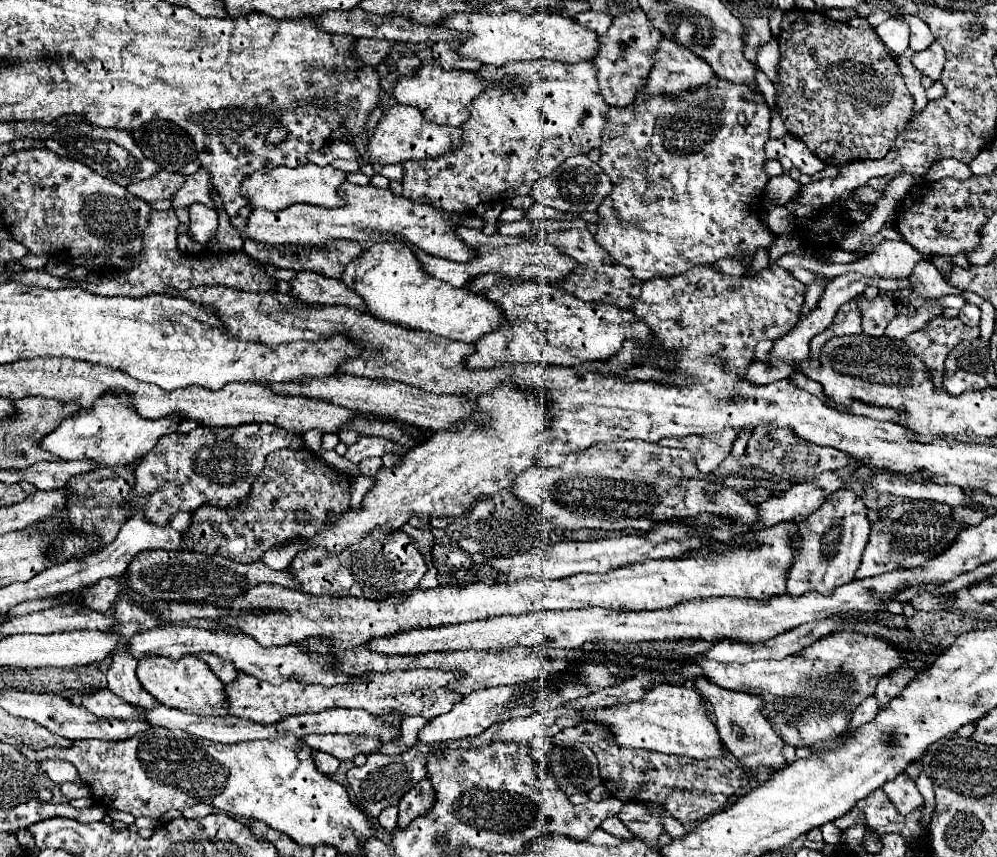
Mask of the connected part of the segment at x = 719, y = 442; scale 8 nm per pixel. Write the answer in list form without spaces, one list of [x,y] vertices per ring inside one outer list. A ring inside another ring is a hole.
[[[724,429],[724,433],[710,433],[710,435],[688,435],[688,437],[668,437],[660,439],[662,447],[680,447],[688,449],[694,457],[694,463],[700,473],[712,473],[722,459],[726,459],[732,451],[732,443],[736,441],[734,429]]]

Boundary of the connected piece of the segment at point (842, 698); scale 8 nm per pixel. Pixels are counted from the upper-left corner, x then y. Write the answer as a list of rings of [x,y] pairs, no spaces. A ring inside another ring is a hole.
[[[840,631],[820,637],[802,653],[788,655],[780,661],[752,661],[752,663],[720,663],[704,655],[682,655],[672,659],[658,657],[660,663],[668,665],[672,661],[702,667],[702,677],[722,689],[742,691],[762,697],[762,715],[770,721],[772,729],[782,737],[784,743],[792,747],[810,749],[818,741],[834,739],[850,727],[854,709],[870,695],[878,681],[888,673],[888,669],[906,665],[916,671],[928,667],[926,661],[908,661],[890,643],[862,633]]]

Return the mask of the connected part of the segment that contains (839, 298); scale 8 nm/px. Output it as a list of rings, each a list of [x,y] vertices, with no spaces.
[[[846,273],[846,275],[834,277],[834,279],[826,285],[826,289],[824,289],[822,297],[818,299],[816,307],[814,307],[812,311],[808,311],[806,315],[802,315],[800,321],[796,323],[796,327],[794,327],[788,335],[784,335],[782,339],[774,341],[774,349],[770,351],[770,361],[772,361],[774,365],[772,365],[772,367],[766,367],[766,365],[762,365],[760,361],[754,361],[754,363],[750,365],[750,369],[748,369],[748,373],[746,373],[746,379],[748,379],[750,383],[754,383],[754,385],[766,385],[766,383],[774,383],[774,381],[780,381],[780,379],[790,377],[792,371],[794,371],[794,367],[788,365],[788,363],[808,359],[808,357],[810,357],[810,341],[812,341],[812,337],[818,335],[818,333],[822,333],[824,329],[828,329],[828,327],[832,325],[832,321],[834,321],[834,313],[836,313],[846,301],[850,301],[850,299],[854,299],[858,293],[862,293],[862,291],[866,289],[866,285],[874,285],[874,287],[884,289],[884,291],[910,289],[910,281],[908,281],[908,279],[896,279],[896,281],[892,281],[892,279],[880,279],[880,277],[878,277],[878,279],[870,279],[870,277],[860,275],[860,273]]]

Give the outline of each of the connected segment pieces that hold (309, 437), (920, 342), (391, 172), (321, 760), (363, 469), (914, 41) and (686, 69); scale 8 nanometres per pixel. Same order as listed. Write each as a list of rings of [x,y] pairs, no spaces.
[[[310,431],[310,433],[304,433],[302,435],[304,439],[304,445],[310,449],[310,451],[320,451],[320,443],[322,443],[322,435],[318,431]]]
[[[938,316],[928,323],[924,331],[916,331],[908,335],[904,341],[930,369],[934,385],[942,387],[944,359],[950,353],[950,349],[960,341],[976,339],[978,335],[980,335],[978,327],[966,327],[960,319],[946,319]]]
[[[382,165],[378,173],[380,173],[382,177],[386,177],[386,179],[396,179],[396,181],[400,181],[400,179],[402,179],[402,173],[404,173],[404,167],[402,167],[402,165]]]
[[[312,751],[312,759],[314,759],[316,769],[318,769],[320,773],[324,773],[324,775],[336,773],[336,769],[338,769],[338,765],[340,765],[340,761],[338,761],[336,757],[332,757],[332,755],[328,755],[328,753],[322,753],[322,751]]]
[[[370,457],[370,459],[364,459],[358,463],[358,469],[362,475],[368,475],[368,477],[374,477],[374,473],[378,471],[378,467],[382,467],[382,459],[378,457]]]
[[[904,15],[904,21],[910,25],[910,47],[914,51],[928,49],[934,43],[934,37],[930,33],[930,27],[926,27],[926,23],[920,17]]]
[[[662,37],[658,53],[654,55],[654,69],[650,71],[646,87],[638,95],[674,95],[704,85],[710,77],[714,77],[714,71],[706,61],[690,53],[690,49],[674,45],[674,41],[666,41],[666,37]]]

